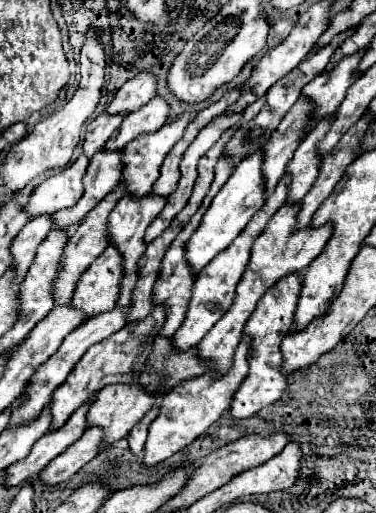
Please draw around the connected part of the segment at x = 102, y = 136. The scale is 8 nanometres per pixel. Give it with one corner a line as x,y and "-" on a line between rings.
106,111
98,117
94,117
88,127
86,127
86,137
84,137
84,153
92,157
100,147
106,145
110,135
118,129
122,123
124,115
108,115

